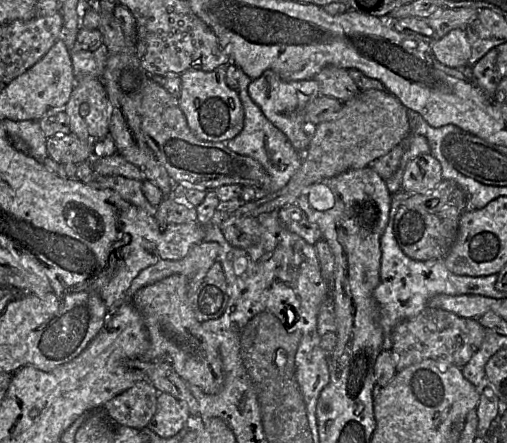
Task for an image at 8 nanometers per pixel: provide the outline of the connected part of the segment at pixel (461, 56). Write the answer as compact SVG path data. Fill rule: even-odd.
M457 28L431 43L436 59L443 65L461 69L468 66L471 45L465 28Z

